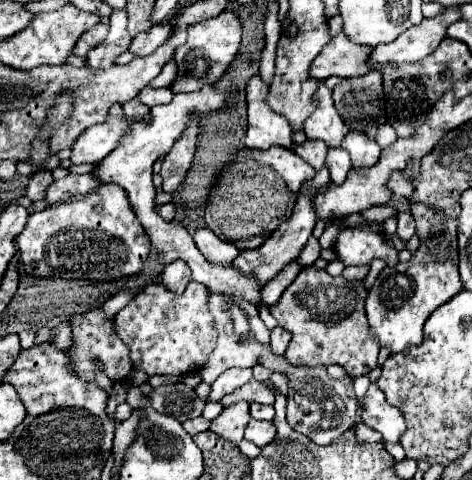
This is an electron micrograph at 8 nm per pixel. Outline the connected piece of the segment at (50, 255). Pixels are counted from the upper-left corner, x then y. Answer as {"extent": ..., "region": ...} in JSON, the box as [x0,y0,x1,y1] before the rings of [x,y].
{"extent":[16,184,150,280],"region":[[[102,184],[80,200],[52,204],[30,214],[28,224],[16,238],[24,270],[32,276],[116,280],[140,272],[150,238],[132,212],[126,192],[118,184]]]}

